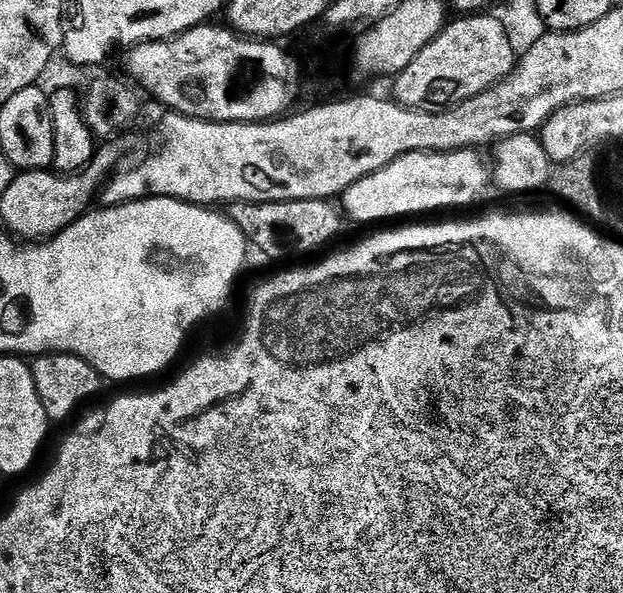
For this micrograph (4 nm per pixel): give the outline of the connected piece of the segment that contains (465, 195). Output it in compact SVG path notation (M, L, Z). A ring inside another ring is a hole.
M455 148L449 152L411 152L398 157L382 170L366 178L358 178L342 193L342 212L356 224L376 224L379 220L396 222L399 216L416 218L419 212L436 212L439 208L464 208L472 204L487 188L490 188L490 168L479 156L479 151L470 148Z

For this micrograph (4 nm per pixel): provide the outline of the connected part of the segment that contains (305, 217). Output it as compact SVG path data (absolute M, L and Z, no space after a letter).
M331 199L326 200L287 200L274 202L250 202L238 200L229 203L226 214L242 230L245 240L253 249L272 260L288 260L291 256L308 256L319 248L324 248L346 224L341 209L336 208Z

